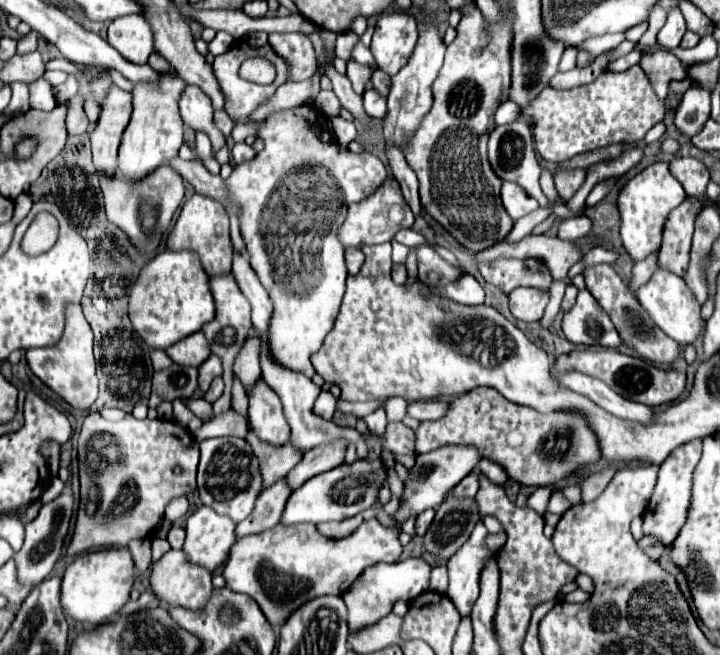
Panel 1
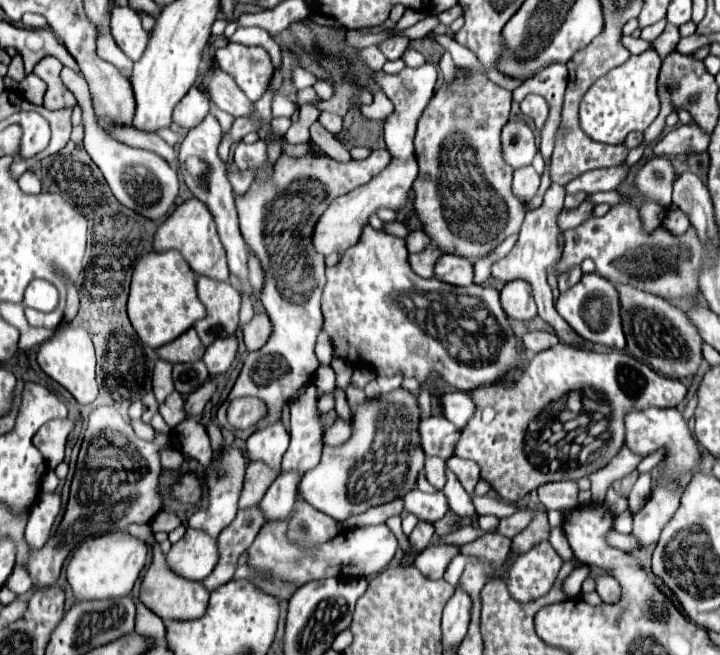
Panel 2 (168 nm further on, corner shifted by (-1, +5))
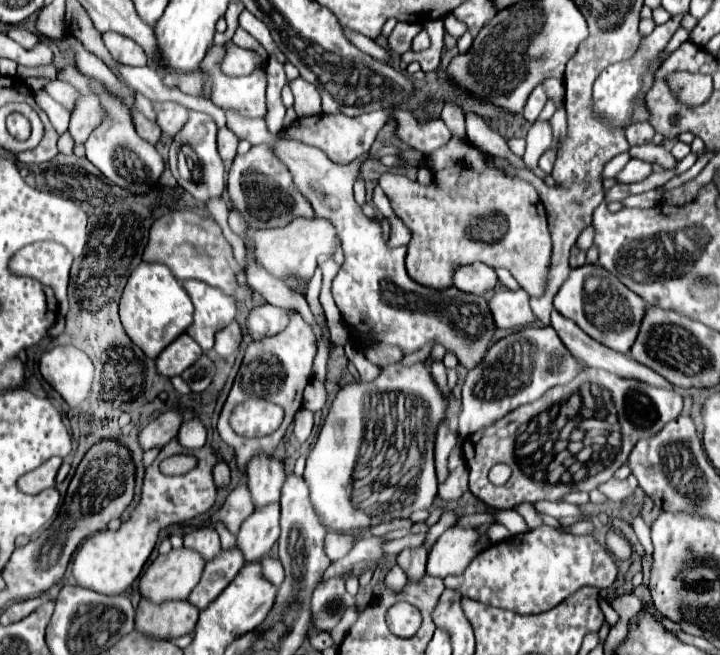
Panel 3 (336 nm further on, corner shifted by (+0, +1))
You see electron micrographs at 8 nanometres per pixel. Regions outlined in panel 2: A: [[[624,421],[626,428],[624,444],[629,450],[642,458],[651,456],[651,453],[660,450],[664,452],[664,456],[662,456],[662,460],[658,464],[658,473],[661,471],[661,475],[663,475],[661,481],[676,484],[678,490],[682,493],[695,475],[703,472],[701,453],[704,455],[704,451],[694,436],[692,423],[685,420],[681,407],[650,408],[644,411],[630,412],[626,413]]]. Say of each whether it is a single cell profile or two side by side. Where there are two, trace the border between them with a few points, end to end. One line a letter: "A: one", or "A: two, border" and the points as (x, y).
A: one

